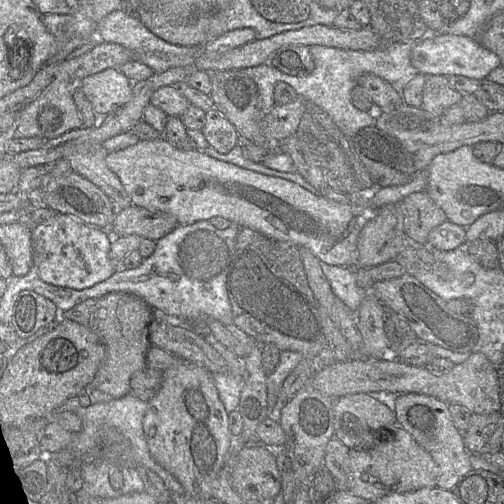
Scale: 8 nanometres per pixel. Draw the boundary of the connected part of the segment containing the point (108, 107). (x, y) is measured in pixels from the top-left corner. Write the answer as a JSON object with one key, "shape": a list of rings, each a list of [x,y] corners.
{"shape":[[[106,69],[81,80],[78,89],[92,103],[95,113],[104,117],[130,100],[133,83],[119,69]]]}

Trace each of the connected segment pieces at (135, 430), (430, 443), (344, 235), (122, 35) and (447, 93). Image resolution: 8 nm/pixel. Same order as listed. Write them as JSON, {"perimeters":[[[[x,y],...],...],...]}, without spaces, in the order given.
{"perimeters":[[[[131,393],[107,402],[90,404],[88,407],[82,407],[78,397],[74,396],[57,407],[53,415],[58,412],[70,411],[82,420],[82,429],[75,434],[72,442],[67,446],[72,448],[73,452],[87,452],[88,450],[96,449],[104,444],[104,438],[107,432],[119,432],[130,442],[136,454],[137,466],[143,465],[155,472],[163,480],[170,493],[185,495],[185,490],[180,482],[151,456],[143,431],[143,417],[147,408],[147,401],[143,401]]],[[[402,393],[396,397],[397,422],[432,456],[438,467],[437,486],[451,490],[472,470],[471,453],[464,445],[463,433],[452,421],[448,403],[425,394]]],[[[164,138],[140,140],[127,148],[106,153],[105,161],[121,180],[132,205],[169,213],[177,219],[178,226],[223,217],[240,227],[248,227],[271,238],[306,247],[327,264],[352,268],[356,266],[358,238],[365,218],[356,214],[351,204],[339,203],[323,195],[317,196],[299,184],[283,178],[260,174],[217,160],[204,151],[180,150]]],[[[125,10],[113,11],[97,22],[94,41],[114,43],[131,50],[135,60],[149,66],[156,74],[175,67],[192,66],[198,54],[204,51],[201,46],[178,46],[164,41],[149,31],[137,16]]],[[[428,75],[423,88],[421,108],[435,116],[461,101],[462,93],[453,89],[444,75]]]]}

